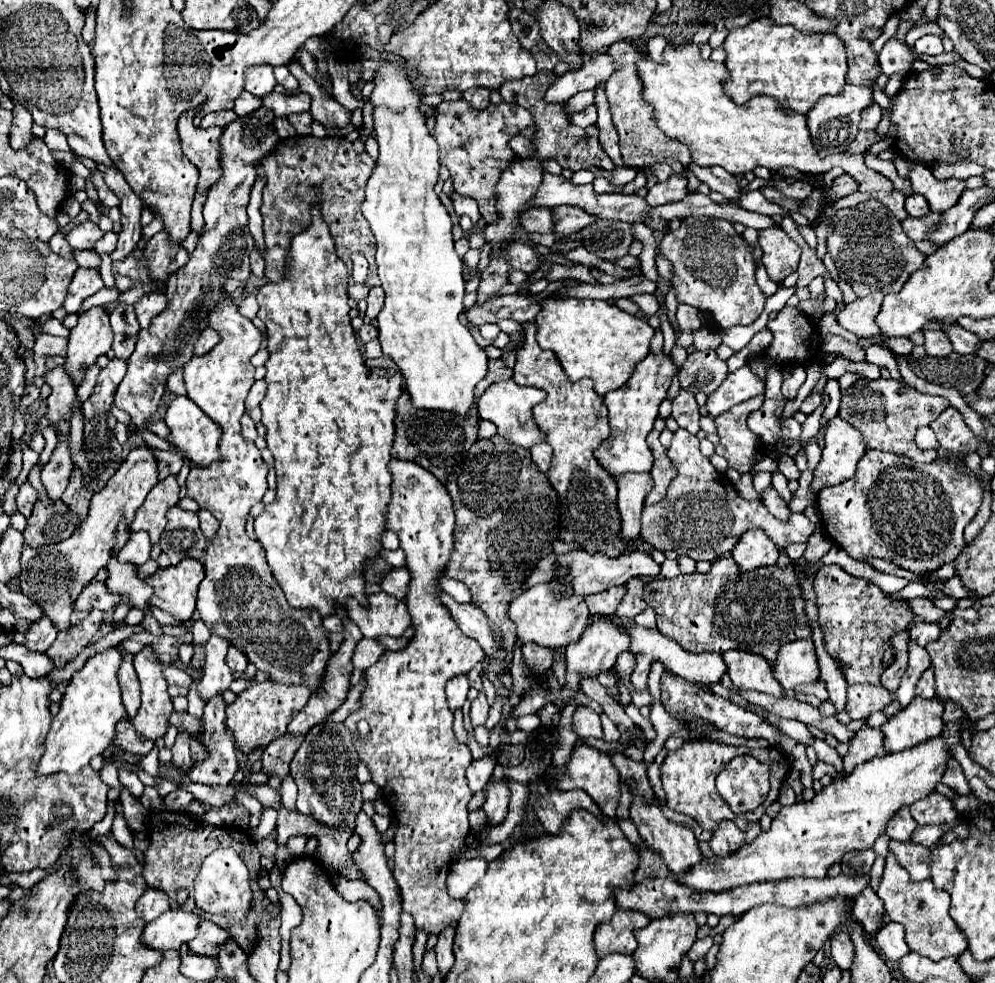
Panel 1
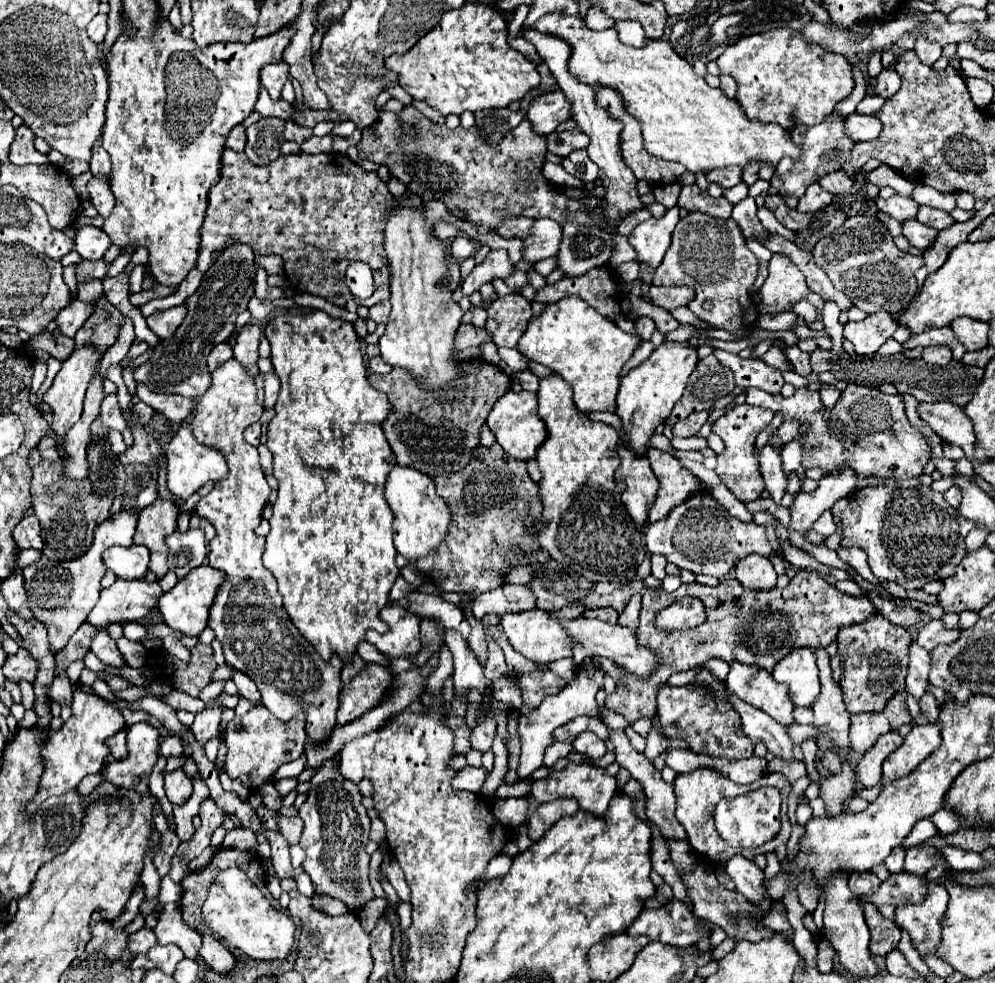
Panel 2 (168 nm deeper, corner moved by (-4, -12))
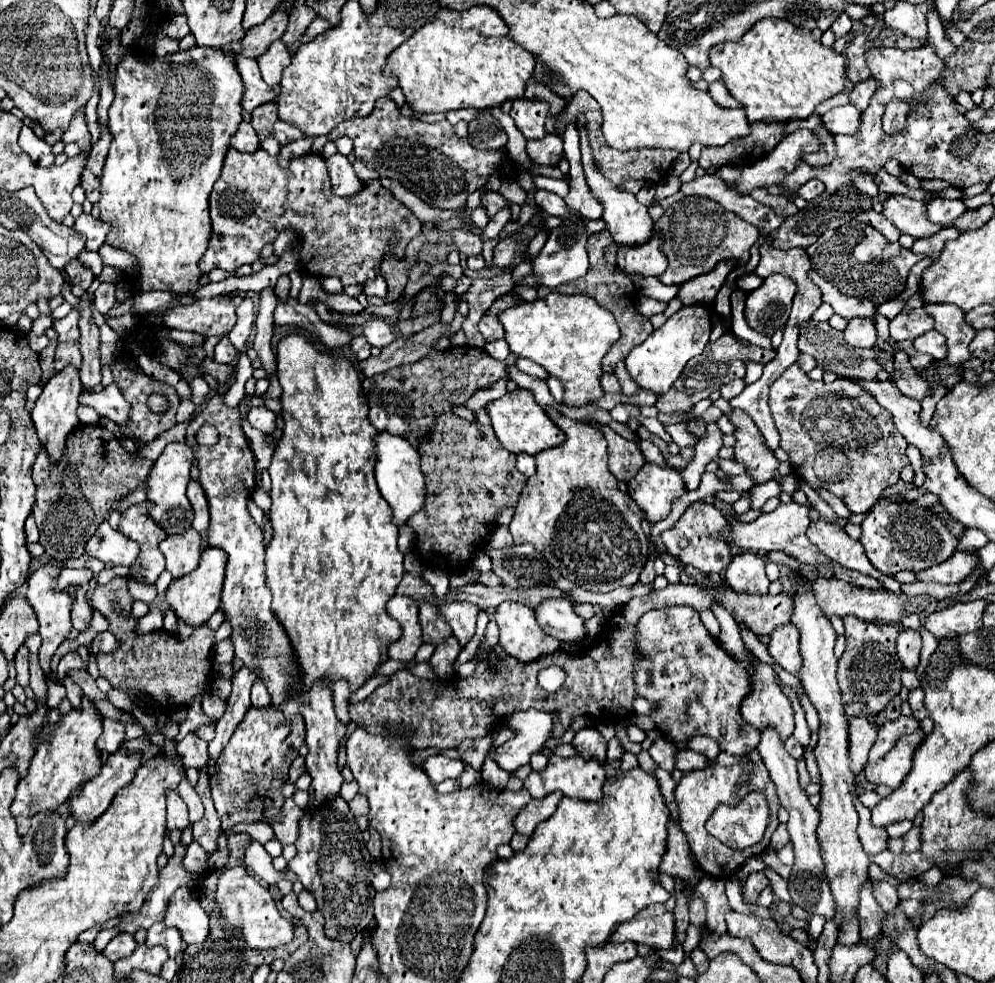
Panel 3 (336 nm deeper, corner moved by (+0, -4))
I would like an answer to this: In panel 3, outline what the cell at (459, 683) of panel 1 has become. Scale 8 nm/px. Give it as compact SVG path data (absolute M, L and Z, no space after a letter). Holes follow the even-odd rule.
M453 601L453 603L439 605L439 611L445 617L445 621L449 623L449 627L451 627L453 635L457 637L459 645L465 647L475 633L475 619L477 619L479 609L471 607L469 603Z

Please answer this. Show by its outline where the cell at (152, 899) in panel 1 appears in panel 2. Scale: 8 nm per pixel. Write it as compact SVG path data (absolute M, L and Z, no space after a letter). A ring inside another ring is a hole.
M141 929L137 931L135 935L129 935L127 939L127 949L133 953L133 955L139 955L139 953L147 953L153 945L157 943L157 937L151 929Z

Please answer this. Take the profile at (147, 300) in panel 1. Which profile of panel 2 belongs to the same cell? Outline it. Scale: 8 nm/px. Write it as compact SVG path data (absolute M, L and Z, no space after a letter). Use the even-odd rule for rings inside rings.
M185 305L171 307L167 311L155 311L151 317L147 317L147 325L161 339L169 339L169 337L173 337L173 333L177 331L177 327L183 323L185 315L187 315Z

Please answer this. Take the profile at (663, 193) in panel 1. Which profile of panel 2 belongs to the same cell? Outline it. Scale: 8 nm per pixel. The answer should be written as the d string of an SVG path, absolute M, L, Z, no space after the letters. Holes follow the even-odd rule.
M679 207L669 209L661 219L649 219L637 225L629 235L629 245L637 253L637 263L657 269L671 245L671 233L679 221Z

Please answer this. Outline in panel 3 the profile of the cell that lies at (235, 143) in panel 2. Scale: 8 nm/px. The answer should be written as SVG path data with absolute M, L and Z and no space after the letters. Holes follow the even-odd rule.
M247 121L239 123L235 135L231 137L231 147L235 147L237 151L255 151L259 147L259 139Z

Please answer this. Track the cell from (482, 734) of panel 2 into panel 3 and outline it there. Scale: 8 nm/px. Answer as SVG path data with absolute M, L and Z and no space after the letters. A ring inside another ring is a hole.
M491 729L485 737L479 737L479 739L469 739L469 741L463 741L457 749L461 753L461 761L475 767L477 771L481 771L483 767L483 759L491 747L491 737L493 737L495 729Z

